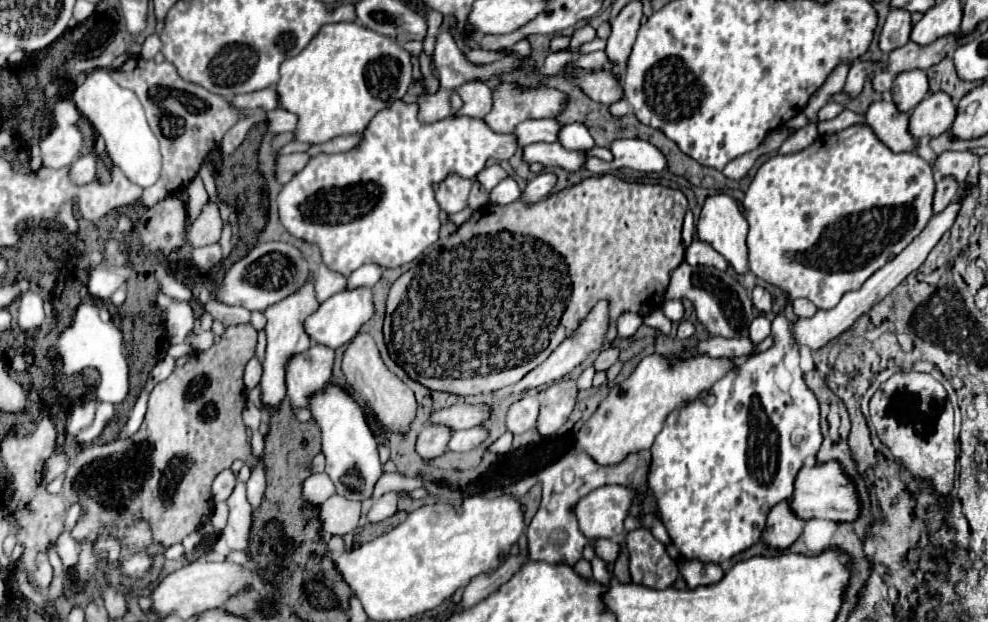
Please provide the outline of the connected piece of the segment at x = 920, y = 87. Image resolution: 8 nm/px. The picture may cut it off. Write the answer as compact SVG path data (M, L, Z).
M909 70L895 76L893 102L901 112L911 112L929 92L929 78L925 70Z

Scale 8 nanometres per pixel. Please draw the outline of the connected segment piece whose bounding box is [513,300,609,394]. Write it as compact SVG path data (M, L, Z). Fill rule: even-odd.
M601 300L593 312L581 322L581 326L577 328L577 334L573 338L567 338L561 346L557 346L551 356L539 364L535 370L531 370L523 380L519 380L515 386L513 386L513 394L519 394L523 390L531 390L531 388L539 388L543 384L551 384L551 382L557 382L561 380L569 370L573 370L577 364L581 364L591 352L599 350L603 346L603 336L605 336L605 330L607 330L607 324L609 324L609 310L607 310L607 302Z

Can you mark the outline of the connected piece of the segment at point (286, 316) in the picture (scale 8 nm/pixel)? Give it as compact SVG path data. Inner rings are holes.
M311 272L309 280L305 280L305 284L297 292L293 292L293 296L287 296L285 300L279 300L277 304L273 304L265 310L265 316L267 316L267 352L265 352L265 362L263 362L263 380L259 384L261 386L261 400L265 404L275 406L285 398L285 394L287 394L285 364L293 354L307 350L311 344L309 336L305 334L303 322L319 306L317 298L315 298L313 282L315 282L315 276Z

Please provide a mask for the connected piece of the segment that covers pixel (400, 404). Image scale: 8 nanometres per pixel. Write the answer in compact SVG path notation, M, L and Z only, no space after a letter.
M359 332L351 344L345 348L343 352L343 364L341 370L345 374L347 384L353 388L353 392L369 406L369 410L377 416L377 420L387 428L387 430L395 430L395 432L405 432L411 424L411 420L415 418L415 410L417 410L417 402L413 392L395 376L387 370L387 366L383 364L379 350L373 342L373 338L369 334Z

